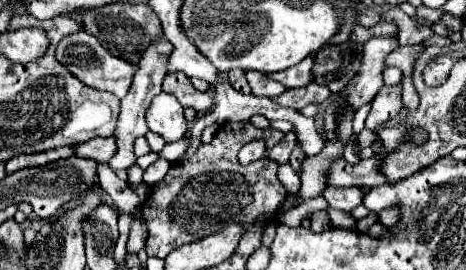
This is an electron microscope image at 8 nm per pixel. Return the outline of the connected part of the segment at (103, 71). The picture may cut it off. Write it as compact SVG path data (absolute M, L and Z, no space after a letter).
M83 29L67 35L59 41L57 49L55 49L55 59L69 69L69 73L73 73L81 83L93 87L93 89L101 89L101 91L109 91L117 97L125 97L125 93L129 91L129 85L133 81L133 75L137 71L137 65L125 63L117 57L113 57L107 49L103 49L103 45L89 33L85 33Z

